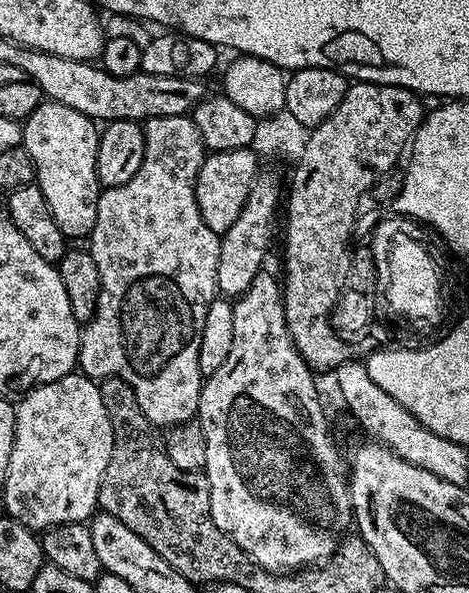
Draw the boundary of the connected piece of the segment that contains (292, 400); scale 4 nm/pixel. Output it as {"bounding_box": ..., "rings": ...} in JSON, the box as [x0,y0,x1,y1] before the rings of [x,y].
{"bounding_box":[198,268,354,574],"rings":[[[264,268],[254,276],[250,286],[235,299],[234,312],[234,344],[230,347],[230,356],[222,360],[222,368],[203,379],[200,387],[200,412],[198,421],[202,432],[206,435],[206,464],[203,473],[208,478],[210,488],[210,516],[214,524],[228,539],[242,552],[247,554],[256,565],[261,566],[269,574],[286,574],[299,571],[301,568],[311,567],[313,564],[323,563],[332,557],[341,545],[342,539],[349,533],[354,522],[352,512],[352,496],[348,493],[348,484],[340,472],[340,456],[336,452],[336,444],[332,440],[332,430],[328,427],[328,418],[324,415],[324,406],[320,403],[320,394],[316,391],[314,371],[302,360],[290,332],[286,328],[284,315],[284,291],[279,277],[276,278]]]}

